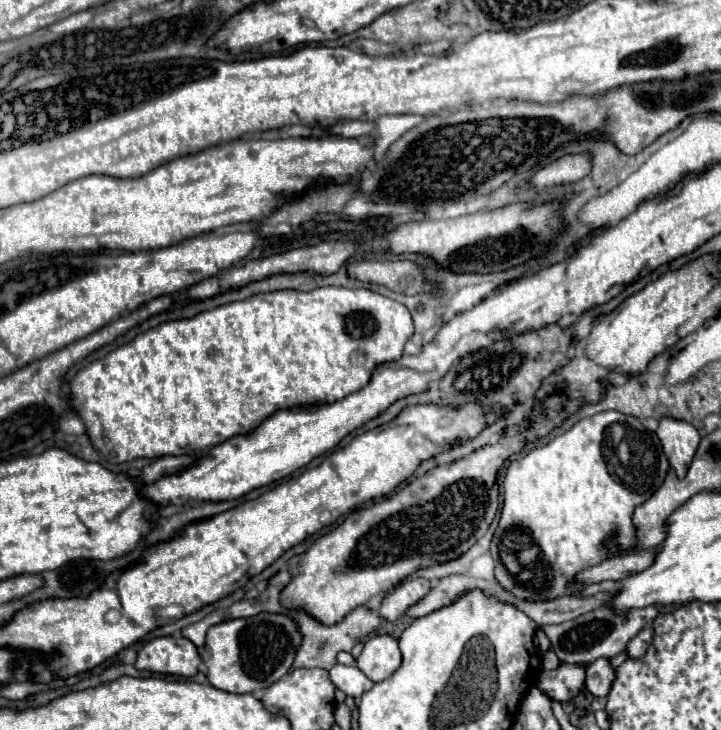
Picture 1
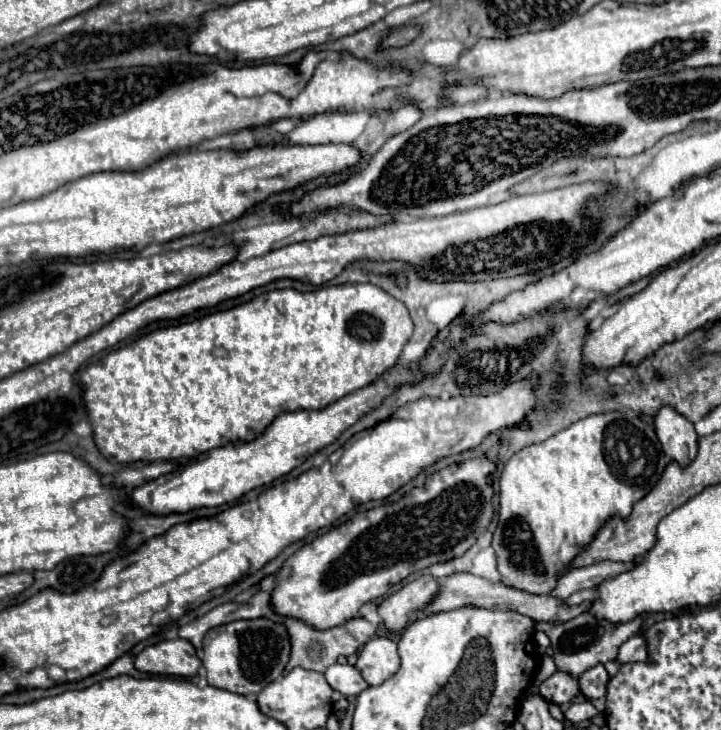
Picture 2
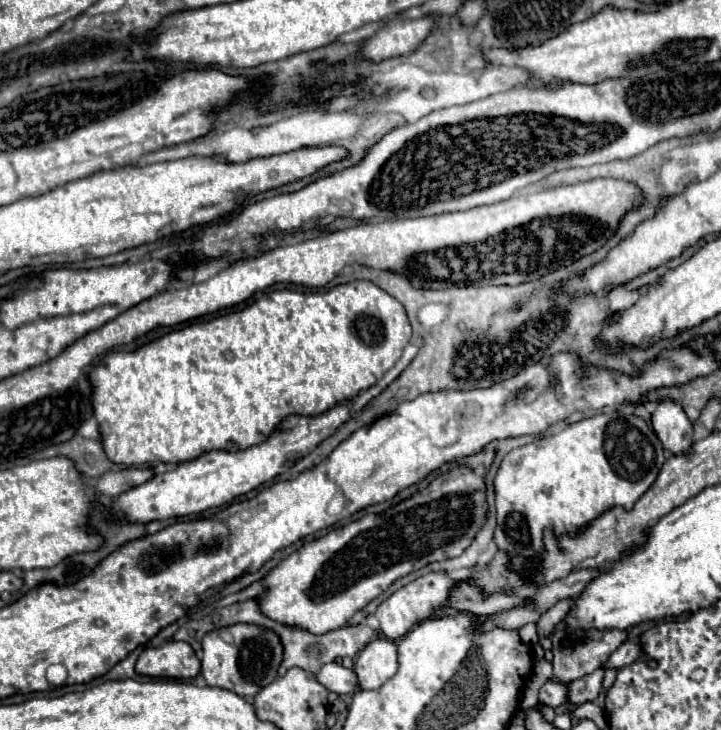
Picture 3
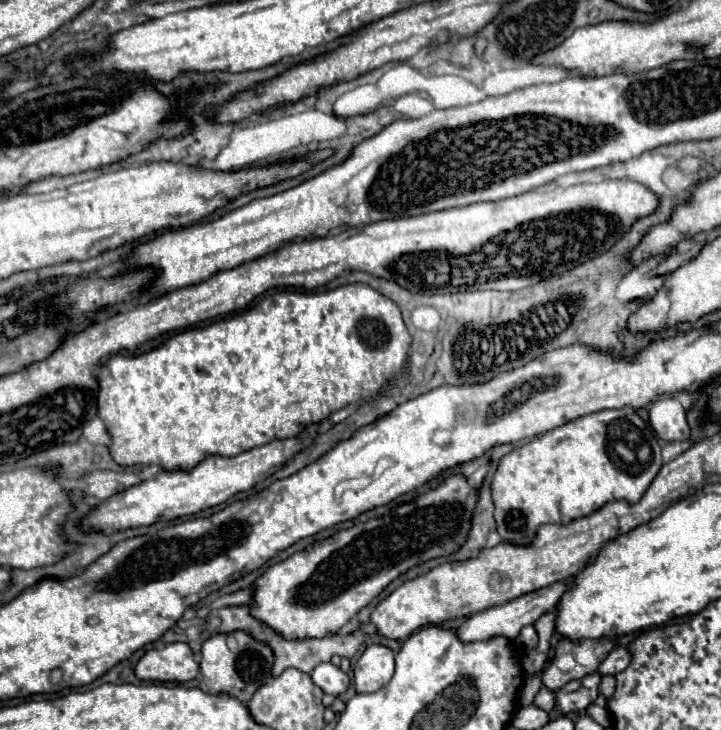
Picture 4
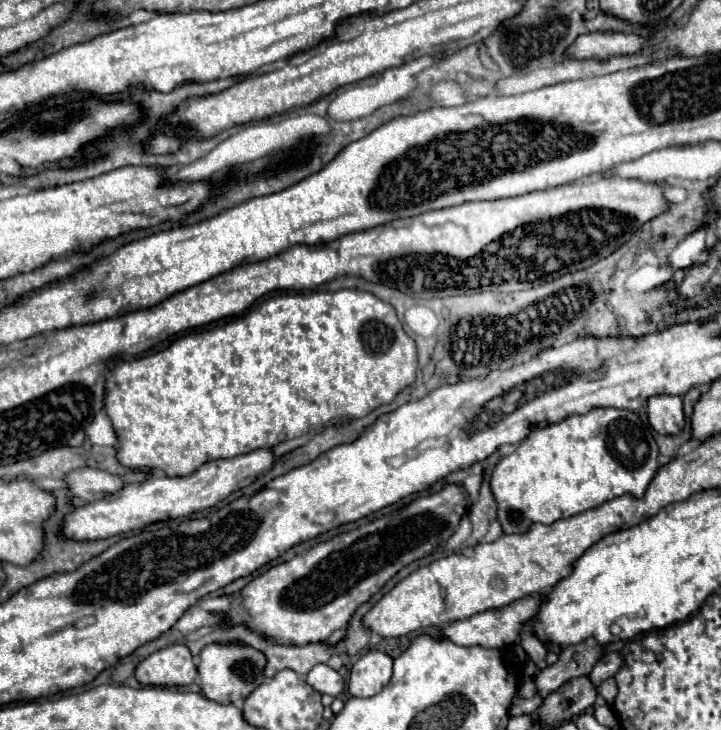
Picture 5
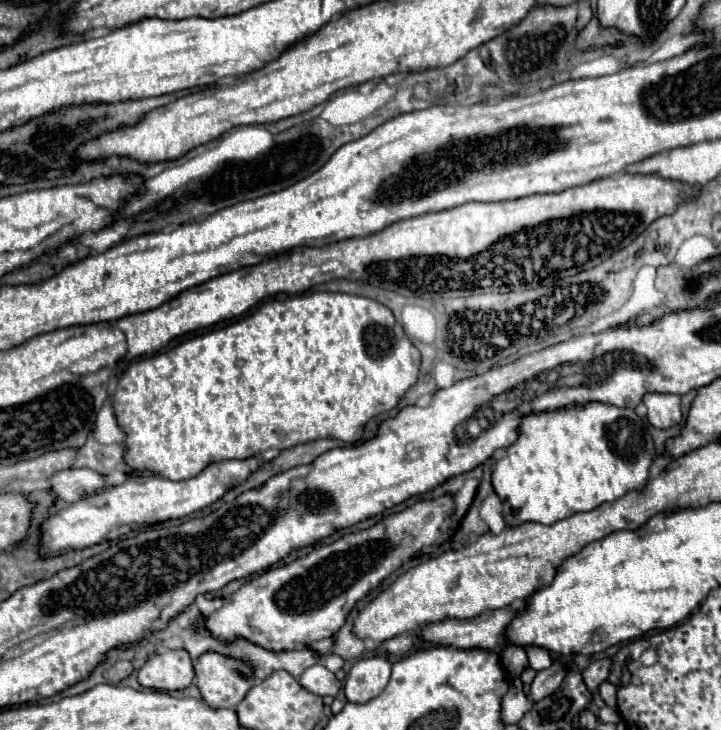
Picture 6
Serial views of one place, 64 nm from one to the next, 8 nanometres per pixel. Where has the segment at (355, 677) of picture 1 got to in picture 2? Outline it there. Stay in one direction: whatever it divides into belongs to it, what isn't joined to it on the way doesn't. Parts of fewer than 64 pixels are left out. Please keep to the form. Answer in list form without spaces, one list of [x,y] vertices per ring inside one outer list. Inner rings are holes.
[[[332,664],[332,666],[328,666],[324,676],[326,676],[328,684],[334,690],[338,690],[340,694],[344,694],[346,698],[356,698],[362,690],[366,690],[370,686],[362,678],[362,674],[350,664]]]

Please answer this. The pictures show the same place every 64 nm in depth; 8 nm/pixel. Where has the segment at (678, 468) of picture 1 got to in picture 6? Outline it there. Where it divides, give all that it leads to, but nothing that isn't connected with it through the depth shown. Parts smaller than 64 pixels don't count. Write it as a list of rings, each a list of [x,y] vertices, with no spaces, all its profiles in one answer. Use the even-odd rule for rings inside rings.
[[[646,394],[644,404],[648,408],[648,422],[654,428],[668,430],[682,422],[680,396],[674,394]]]

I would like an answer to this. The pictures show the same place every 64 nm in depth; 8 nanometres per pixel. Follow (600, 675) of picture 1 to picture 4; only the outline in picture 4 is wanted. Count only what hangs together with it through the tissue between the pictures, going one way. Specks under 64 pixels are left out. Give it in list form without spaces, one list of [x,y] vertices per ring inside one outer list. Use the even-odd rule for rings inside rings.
[[[594,672],[590,676],[584,676],[582,678],[582,684],[580,680],[572,680],[568,682],[564,688],[558,690],[558,696],[556,696],[556,708],[564,714],[568,712],[582,712],[586,710],[588,704],[592,704],[598,696],[598,684],[600,684],[600,674]]]

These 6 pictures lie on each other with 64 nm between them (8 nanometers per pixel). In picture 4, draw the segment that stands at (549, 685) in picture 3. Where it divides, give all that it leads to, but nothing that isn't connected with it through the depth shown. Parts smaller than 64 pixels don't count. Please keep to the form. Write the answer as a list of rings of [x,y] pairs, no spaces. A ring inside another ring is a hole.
[[[542,686],[542,690],[540,690],[540,692],[536,694],[536,698],[534,698],[534,704],[550,712],[550,710],[556,706],[556,690],[550,692],[550,688]]]

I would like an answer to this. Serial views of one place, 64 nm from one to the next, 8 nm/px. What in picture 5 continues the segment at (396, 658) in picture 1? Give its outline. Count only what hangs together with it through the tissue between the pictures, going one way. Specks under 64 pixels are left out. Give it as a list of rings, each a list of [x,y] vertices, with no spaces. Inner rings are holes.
[[[370,650],[368,654],[360,656],[352,670],[348,690],[352,696],[368,698],[378,694],[392,678],[392,658],[386,652]]]

